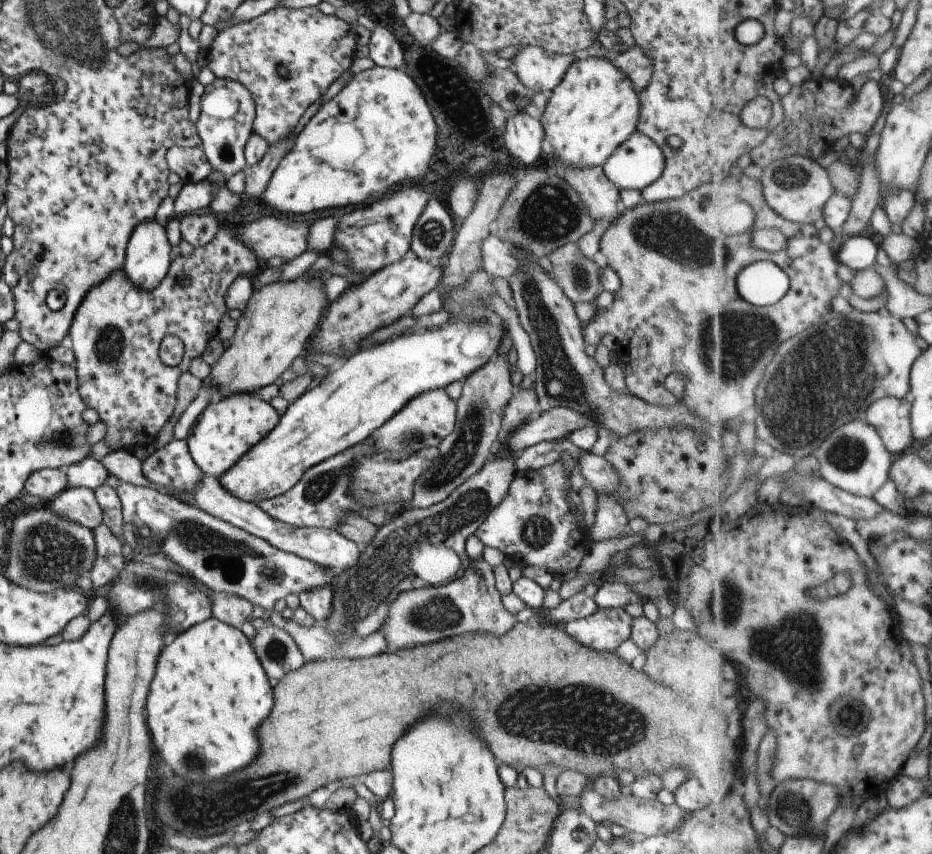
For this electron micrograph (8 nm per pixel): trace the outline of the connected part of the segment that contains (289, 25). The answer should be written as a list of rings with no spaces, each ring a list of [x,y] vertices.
[[[276,6],[251,20],[237,23],[217,33],[205,49],[205,66],[214,78],[233,80],[249,90],[254,102],[255,118],[252,132],[259,134],[268,144],[275,144],[289,136],[299,117],[311,106],[342,72],[351,66],[355,52],[353,26],[335,15],[325,15],[317,6],[285,8]]]

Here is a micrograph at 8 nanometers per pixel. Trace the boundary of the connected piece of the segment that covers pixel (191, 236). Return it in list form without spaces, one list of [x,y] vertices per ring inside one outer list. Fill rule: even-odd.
[[[185,214],[179,220],[180,237],[193,248],[205,246],[219,228],[211,214]]]

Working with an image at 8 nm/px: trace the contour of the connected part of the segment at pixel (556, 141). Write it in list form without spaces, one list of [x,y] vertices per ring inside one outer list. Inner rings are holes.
[[[580,54],[548,94],[540,120],[545,150],[542,162],[552,163],[553,158],[569,168],[602,165],[636,131],[638,110],[638,92],[613,66],[612,56]]]

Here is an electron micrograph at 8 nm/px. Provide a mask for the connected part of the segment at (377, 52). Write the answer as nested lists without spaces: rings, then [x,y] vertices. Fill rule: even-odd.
[[[376,25],[370,31],[367,56],[375,65],[383,68],[404,68],[401,45],[385,27]]]

